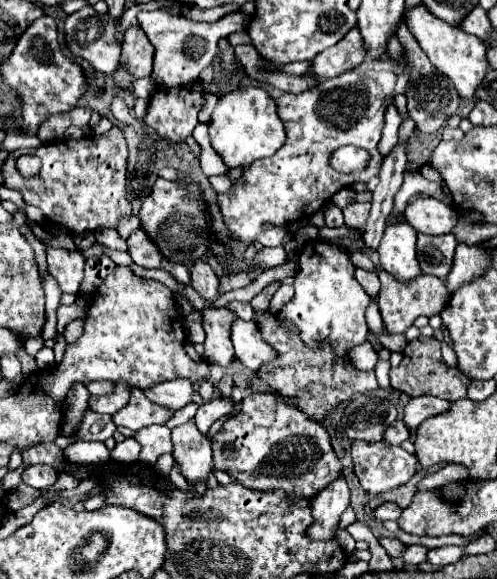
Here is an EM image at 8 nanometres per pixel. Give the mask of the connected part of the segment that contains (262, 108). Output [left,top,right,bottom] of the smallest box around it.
[210,86,286,168]

